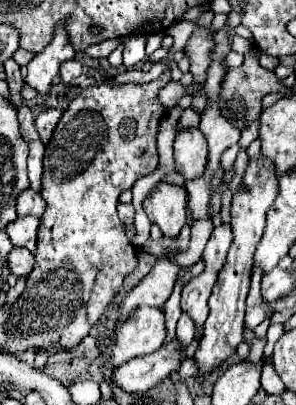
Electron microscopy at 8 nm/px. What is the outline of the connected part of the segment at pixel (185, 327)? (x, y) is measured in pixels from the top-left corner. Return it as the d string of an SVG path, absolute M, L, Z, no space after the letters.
M182 312L177 323L176 334L178 342L180 342L180 345L184 347L188 347L194 338L194 323L185 312Z

